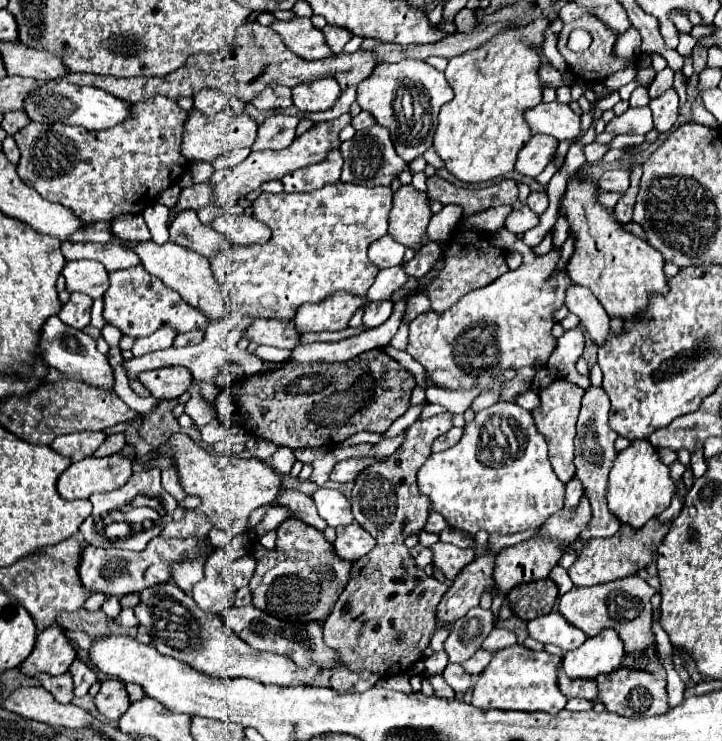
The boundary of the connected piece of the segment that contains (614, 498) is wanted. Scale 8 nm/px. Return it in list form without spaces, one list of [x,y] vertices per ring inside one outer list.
[[[633,440],[629,448],[617,454],[617,460],[609,474],[607,504],[609,510],[623,522],[633,528],[641,528],[649,518],[659,516],[671,502],[675,484],[669,478],[669,466],[665,466],[657,450],[647,440]]]

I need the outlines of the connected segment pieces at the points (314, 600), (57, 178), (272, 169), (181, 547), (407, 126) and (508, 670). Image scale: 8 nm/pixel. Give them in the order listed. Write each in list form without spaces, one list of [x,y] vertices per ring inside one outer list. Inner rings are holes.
[[[295,516],[287,518],[277,528],[277,544],[273,550],[267,550],[261,542],[253,542],[249,552],[257,558],[257,568],[253,580],[249,582],[253,606],[283,620],[325,620],[345,584],[349,582],[351,562],[337,556],[335,548],[325,540],[323,532]]]
[[[155,96],[141,102],[141,114],[109,130],[85,130],[69,124],[29,122],[15,134],[21,150],[19,178],[45,200],[69,206],[85,222],[109,222],[117,214],[141,214],[157,194],[173,184],[173,170],[181,172],[189,160],[181,156],[187,112],[175,100]]]
[[[343,114],[335,120],[329,120],[329,122],[317,122],[311,130],[307,130],[305,134],[301,134],[299,138],[295,138],[287,148],[283,150],[263,150],[263,152],[251,152],[247,156],[247,160],[243,160],[239,166],[235,166],[229,176],[219,182],[215,186],[215,206],[221,206],[221,208],[231,208],[235,206],[235,202],[245,196],[249,190],[255,190],[259,188],[263,182],[269,182],[269,180],[281,180],[285,174],[293,172],[293,170],[299,170],[299,168],[305,168],[309,164],[317,164],[321,160],[325,160],[327,152],[333,150],[333,148],[339,148],[341,142],[339,142],[339,132],[343,126],[347,126],[351,122],[351,116],[349,114]]]
[[[159,536],[153,538],[147,544],[147,548],[141,552],[129,552],[129,550],[119,550],[119,548],[95,548],[91,544],[85,544],[81,552],[81,562],[77,566],[79,580],[83,588],[89,592],[101,592],[105,596],[121,598],[125,594],[139,592],[141,588],[149,588],[157,582],[171,580],[169,566],[177,560],[195,556],[201,544],[203,544],[201,538],[175,540],[175,538],[159,538]]]
[[[403,60],[395,64],[377,62],[371,76],[367,76],[357,86],[357,104],[361,110],[367,110],[375,116],[377,124],[391,130],[391,140],[397,148],[397,154],[411,162],[421,156],[431,144],[437,126],[437,114],[443,104],[453,98],[453,90],[447,84],[443,72],[435,70],[427,62],[421,60]],[[395,98],[395,108],[393,108]]]
[[[513,644],[509,648],[493,652],[493,660],[479,674],[479,680],[473,688],[471,704],[477,708],[499,708],[499,710],[543,710],[559,712],[565,708],[567,698],[557,688],[557,664],[559,656],[535,652],[523,644]]]

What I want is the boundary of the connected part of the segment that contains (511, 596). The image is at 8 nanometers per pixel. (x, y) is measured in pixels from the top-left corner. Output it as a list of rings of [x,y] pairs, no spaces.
[[[543,578],[529,584],[519,584],[507,594],[507,602],[515,616],[523,620],[533,620],[537,616],[549,614],[557,596],[559,586],[551,578]]]

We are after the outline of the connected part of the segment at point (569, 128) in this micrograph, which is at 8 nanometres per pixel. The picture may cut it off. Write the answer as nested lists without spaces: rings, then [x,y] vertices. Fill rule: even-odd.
[[[541,102],[525,112],[525,120],[533,134],[551,134],[557,140],[575,138],[581,130],[579,116],[573,114],[569,104]]]

